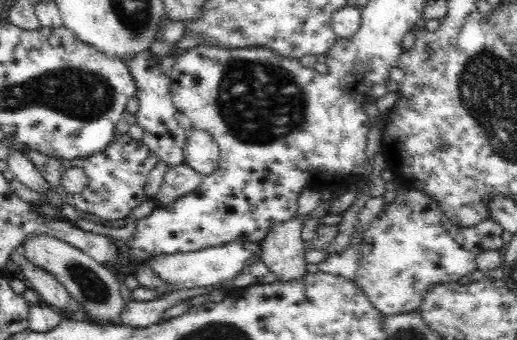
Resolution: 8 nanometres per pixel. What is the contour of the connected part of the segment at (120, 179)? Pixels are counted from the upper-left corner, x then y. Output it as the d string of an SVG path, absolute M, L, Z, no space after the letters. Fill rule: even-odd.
M126 133L116 135L107 149L93 154L89 159L63 161L47 157L37 150L22 149L19 152L36 166L45 181L49 182L51 190L61 197L65 205L72 205L77 211L97 215L107 221L129 216L135 207L146 201L145 192L143 192L145 184L150 172L159 163L159 159L151 153L142 139L135 139ZM72 167L81 168L88 175L89 186L81 194L67 194L59 183L63 172Z

